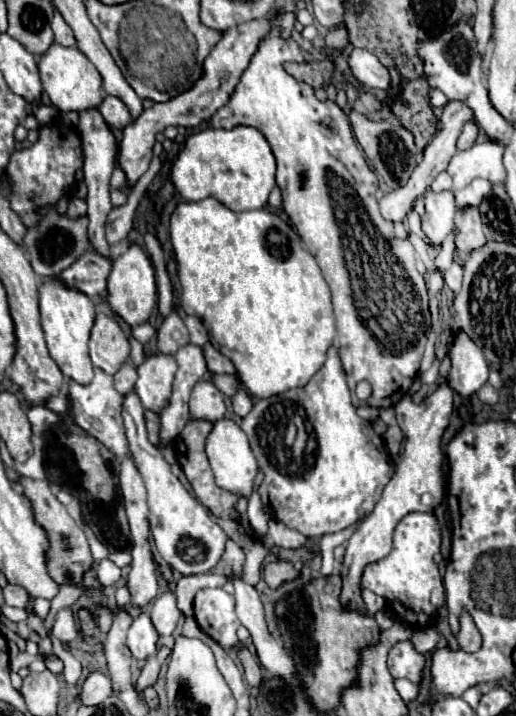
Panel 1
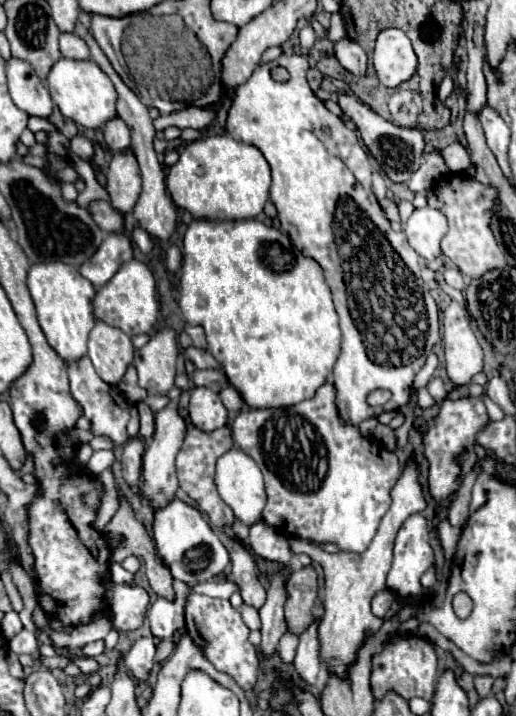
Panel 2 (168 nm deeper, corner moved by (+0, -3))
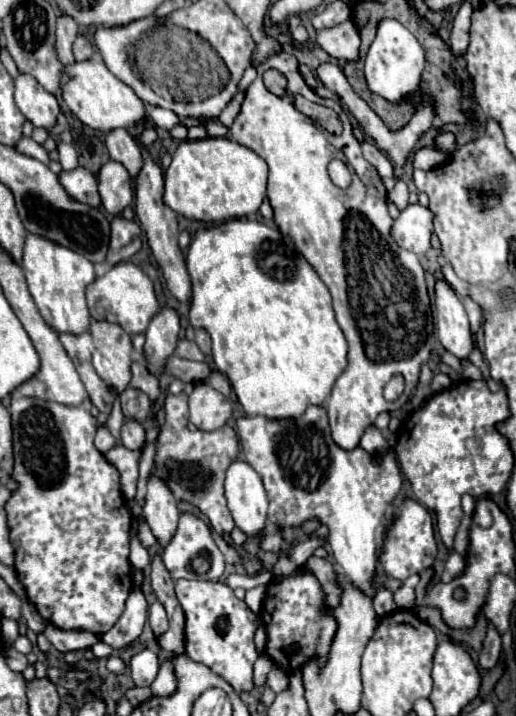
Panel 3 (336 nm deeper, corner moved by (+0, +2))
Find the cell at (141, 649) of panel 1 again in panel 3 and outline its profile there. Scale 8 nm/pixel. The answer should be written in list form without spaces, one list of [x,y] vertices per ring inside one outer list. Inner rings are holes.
[[[144,649],[130,659],[130,675],[136,687],[148,687],[156,679],[158,669],[160,669],[158,655],[150,649]]]

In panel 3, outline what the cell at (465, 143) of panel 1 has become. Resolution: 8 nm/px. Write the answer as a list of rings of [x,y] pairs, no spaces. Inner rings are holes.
[[[422,147],[412,157],[414,167],[416,169],[424,169],[424,171],[428,171],[432,167],[438,167],[438,165],[442,165],[446,161],[448,161],[448,155],[442,153],[442,151],[438,151],[438,149],[434,149],[434,147]]]

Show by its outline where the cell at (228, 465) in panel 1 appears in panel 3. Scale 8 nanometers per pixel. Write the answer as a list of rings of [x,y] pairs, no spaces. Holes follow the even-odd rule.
[[[236,459],[226,471],[224,491],[236,527],[240,527],[250,537],[258,537],[266,525],[268,509],[262,477],[250,463]]]

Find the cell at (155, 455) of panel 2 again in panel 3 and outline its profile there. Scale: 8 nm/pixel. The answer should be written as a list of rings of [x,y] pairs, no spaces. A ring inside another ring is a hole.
[[[152,473],[148,477],[148,493],[140,519],[144,519],[150,525],[160,545],[166,545],[170,541],[170,535],[174,535],[174,527],[178,525],[178,515],[180,511],[176,507],[176,499],[170,487],[166,485],[166,481],[162,481]]]

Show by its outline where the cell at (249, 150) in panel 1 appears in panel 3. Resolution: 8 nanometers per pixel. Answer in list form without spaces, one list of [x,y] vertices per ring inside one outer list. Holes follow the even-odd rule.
[[[206,137],[182,141],[164,173],[164,203],[178,215],[204,223],[218,223],[232,217],[256,213],[266,197],[268,165],[252,149],[228,139]]]

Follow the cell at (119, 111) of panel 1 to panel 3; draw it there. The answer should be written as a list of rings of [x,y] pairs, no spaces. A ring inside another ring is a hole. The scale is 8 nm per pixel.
[[[112,129],[106,133],[106,147],[110,157],[120,161],[130,175],[138,175],[138,167],[142,167],[142,155],[136,141],[128,135],[126,129]]]

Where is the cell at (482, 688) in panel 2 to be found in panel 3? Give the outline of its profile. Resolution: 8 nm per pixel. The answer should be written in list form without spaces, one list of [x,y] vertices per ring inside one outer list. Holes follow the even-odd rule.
[[[488,623],[488,635],[486,635],[482,653],[478,655],[478,667],[480,667],[482,671],[490,671],[490,669],[498,663],[498,657],[500,657],[500,635],[498,635],[498,631],[494,631],[494,627]]]

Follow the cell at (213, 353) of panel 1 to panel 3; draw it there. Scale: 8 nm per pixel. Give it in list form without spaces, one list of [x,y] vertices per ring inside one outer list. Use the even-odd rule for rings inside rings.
[[[188,339],[178,341],[176,355],[184,357],[184,359],[192,359],[192,361],[204,361],[204,353],[198,349],[198,345],[194,341],[188,341]]]

